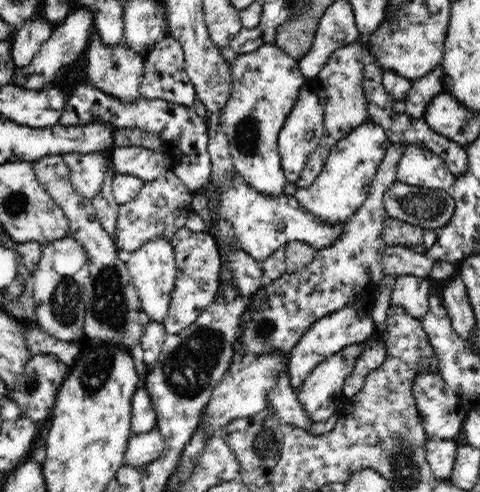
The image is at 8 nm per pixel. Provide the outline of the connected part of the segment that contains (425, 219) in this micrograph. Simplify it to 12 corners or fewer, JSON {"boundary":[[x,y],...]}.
{"boundary":[[398,180],[383,194],[388,217],[442,229],[454,216],[449,191]]}

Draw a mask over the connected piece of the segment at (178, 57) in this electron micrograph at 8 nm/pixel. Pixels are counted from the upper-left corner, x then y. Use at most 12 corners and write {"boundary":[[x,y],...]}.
{"boundary":[[167,36],[144,57],[141,96],[194,108],[184,49]]}

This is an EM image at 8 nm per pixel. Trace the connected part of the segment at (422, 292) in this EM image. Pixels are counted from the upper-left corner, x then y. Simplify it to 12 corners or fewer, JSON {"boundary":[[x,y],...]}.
{"boundary":[[426,277],[396,279],[390,308],[422,318],[430,308]]}

